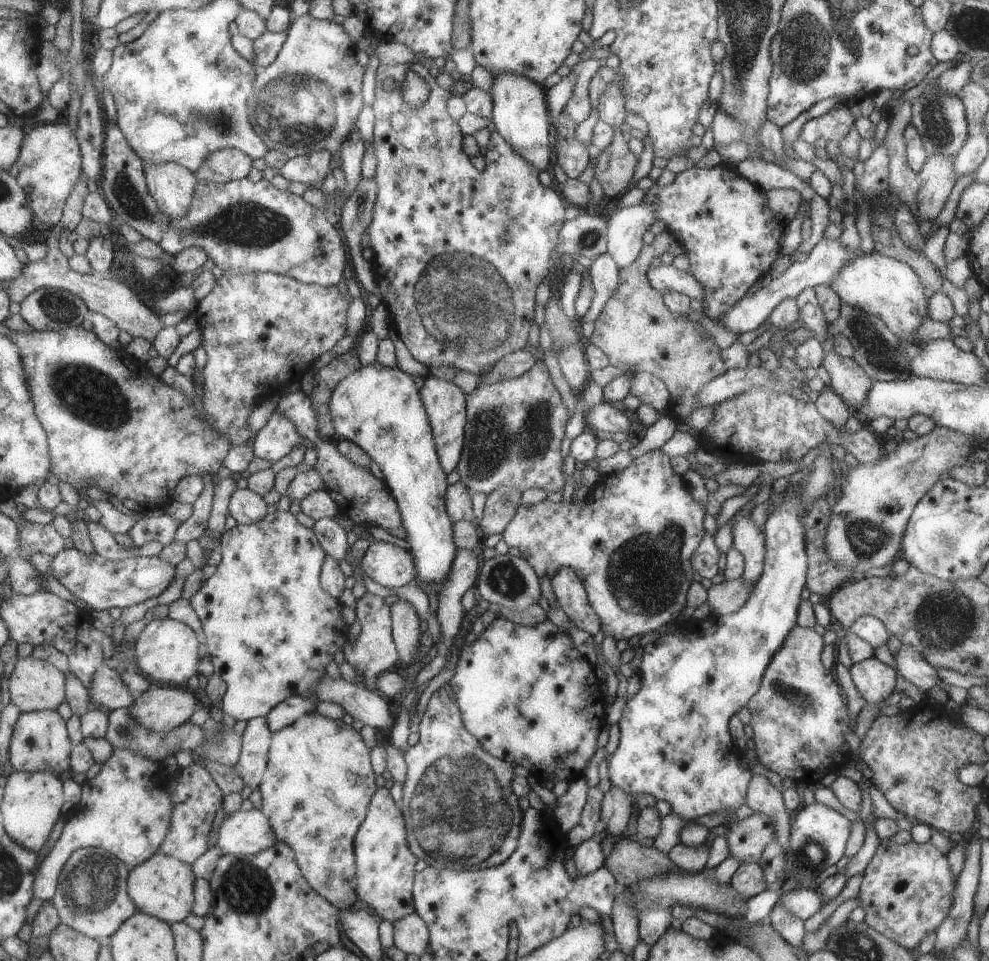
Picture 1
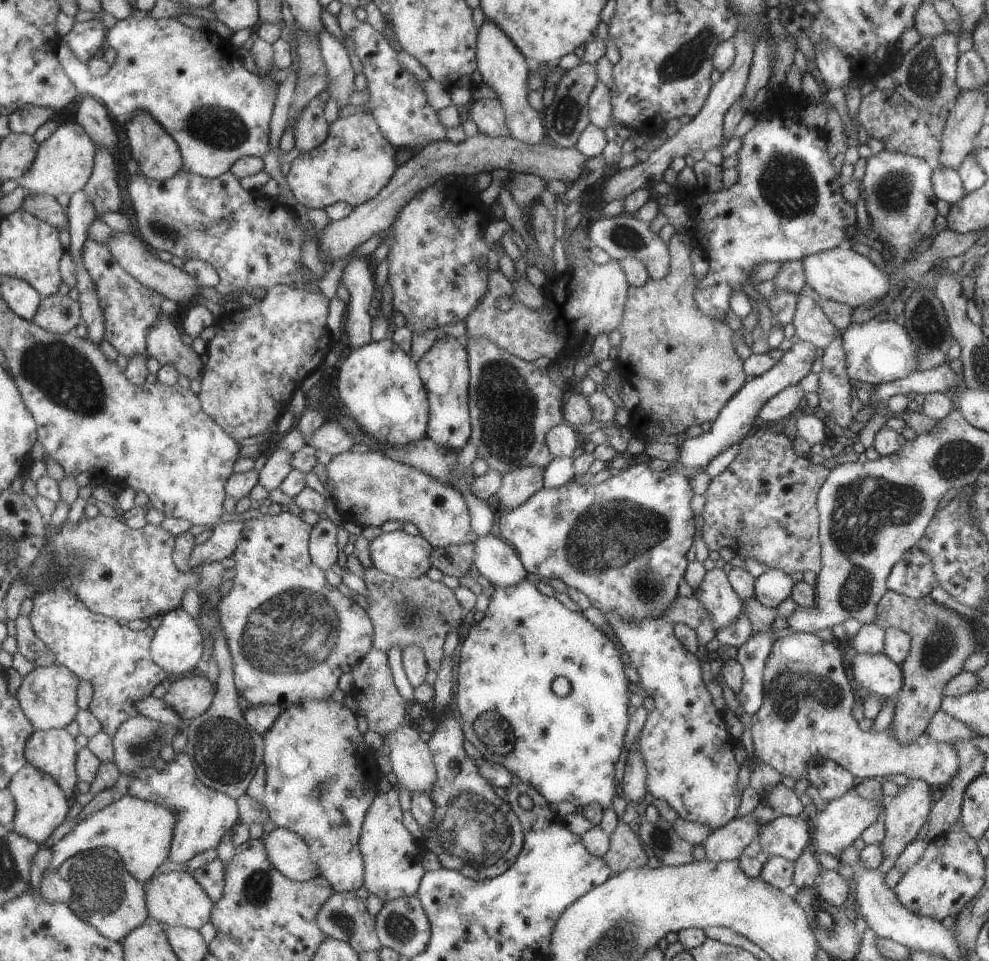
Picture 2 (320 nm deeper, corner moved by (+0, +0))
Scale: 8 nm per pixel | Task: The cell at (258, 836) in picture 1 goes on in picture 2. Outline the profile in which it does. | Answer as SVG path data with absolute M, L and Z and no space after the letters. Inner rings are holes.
M276 827L261 836L261 844L269 864L282 876L296 882L319 877L317 864L309 858L307 844L289 830Z

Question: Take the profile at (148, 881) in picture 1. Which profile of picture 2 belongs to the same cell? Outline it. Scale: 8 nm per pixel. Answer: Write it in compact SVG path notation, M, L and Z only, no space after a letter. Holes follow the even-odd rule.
M172 871L159 874L149 878L149 881L143 884L148 918L153 919L156 923L163 926L181 926L198 930L203 924L210 921L213 903L187 872Z

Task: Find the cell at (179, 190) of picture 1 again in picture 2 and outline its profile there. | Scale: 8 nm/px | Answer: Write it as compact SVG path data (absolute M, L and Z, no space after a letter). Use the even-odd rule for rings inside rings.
M137 112L133 114L133 118L129 118L125 122L125 132L127 132L127 140L131 148L131 156L139 167L140 174L145 178L155 181L165 181L173 178L173 174L177 174L183 168L183 162L179 153L177 144L173 141L171 135L163 130L149 114L145 112Z

